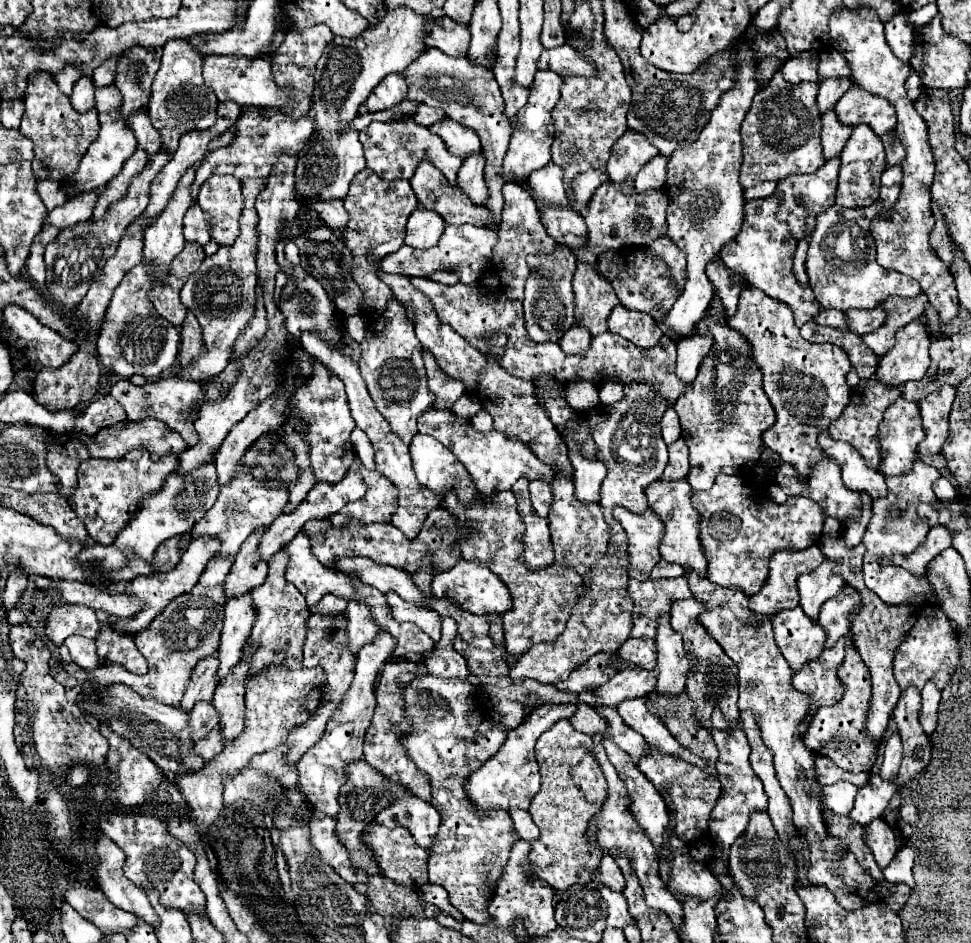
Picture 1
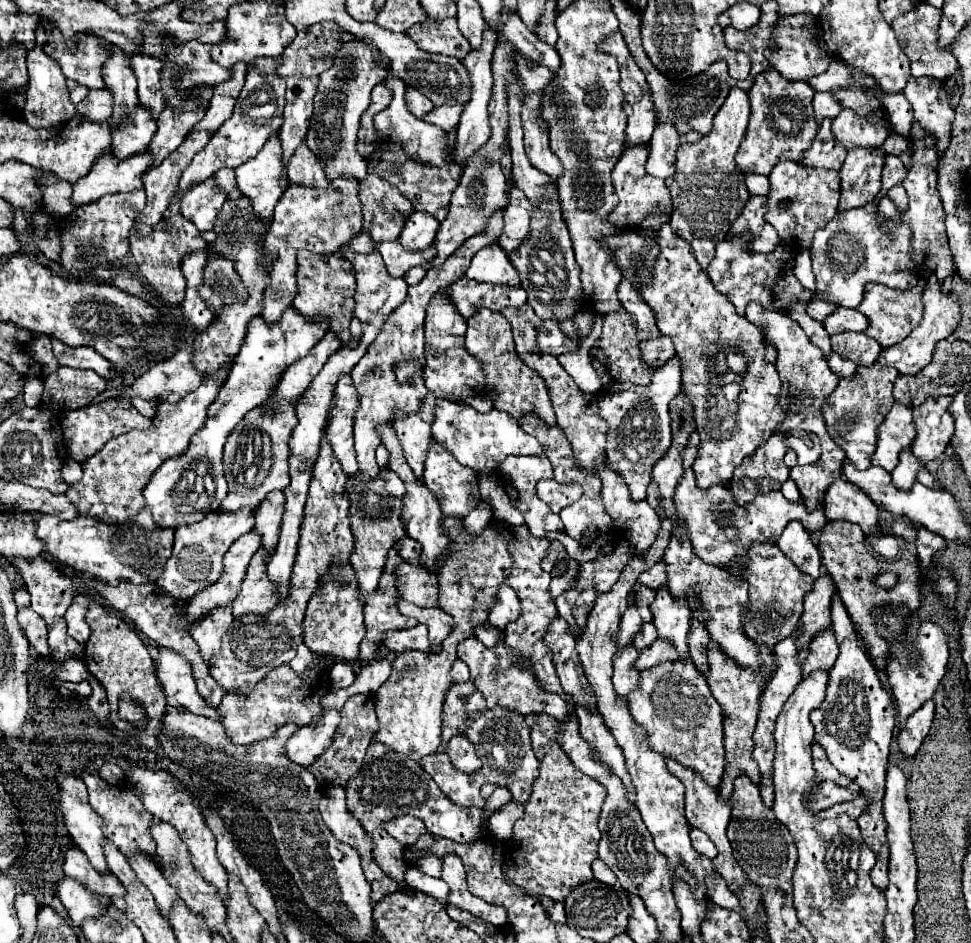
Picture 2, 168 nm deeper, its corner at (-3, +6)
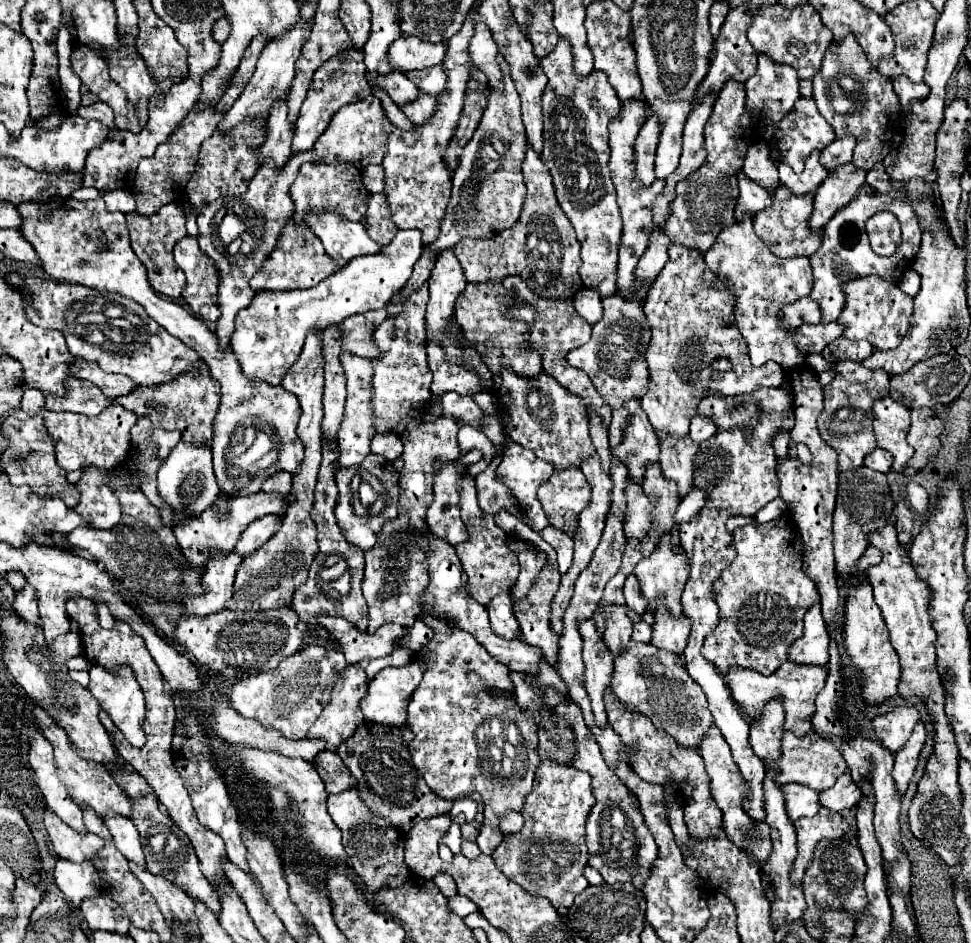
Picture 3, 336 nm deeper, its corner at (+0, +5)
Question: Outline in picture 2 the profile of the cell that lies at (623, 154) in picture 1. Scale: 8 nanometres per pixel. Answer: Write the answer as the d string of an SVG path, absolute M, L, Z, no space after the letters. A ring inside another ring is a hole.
M621 32L609 34L607 38L603 38L603 42L599 42L599 52L607 52L611 56L617 58L619 70L621 70L621 90L625 94L623 100L623 108L627 114L627 146L635 146L639 142L647 142L655 130L655 106L651 102L651 90L647 86L647 80L643 76L643 72L639 70L639 66L635 64L635 60L631 58L631 52L627 50L627 44L623 40Z

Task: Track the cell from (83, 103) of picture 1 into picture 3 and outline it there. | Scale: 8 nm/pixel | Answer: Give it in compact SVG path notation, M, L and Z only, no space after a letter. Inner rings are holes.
M96 101L94 105L88 105L88 107L78 107L76 115L84 117L84 119L96 119L108 127L112 127L112 123L114 123L114 111L102 101Z

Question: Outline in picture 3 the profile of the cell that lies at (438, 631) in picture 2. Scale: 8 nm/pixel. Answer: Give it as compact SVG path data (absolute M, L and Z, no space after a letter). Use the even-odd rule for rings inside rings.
M418 615L428 627L432 627L434 637L418 651L424 667L424 679L418 689L412 693L408 705L408 723L416 735L410 743L408 751L412 755L414 765L422 773L426 785L440 795L442 799L462 799L472 793L478 793L484 801L484 825L478 835L478 845L498 845L502 839L500 819L508 811L520 811L524 807L526 795L532 791L534 771L540 763L538 757L538 731L532 727L532 719L520 711L514 699L492 699L488 691L484 691L484 681L492 683L492 687L512 687L508 679L508 667L496 663L488 655L488 651L464 629L450 625L444 619L432 619L432 615Z

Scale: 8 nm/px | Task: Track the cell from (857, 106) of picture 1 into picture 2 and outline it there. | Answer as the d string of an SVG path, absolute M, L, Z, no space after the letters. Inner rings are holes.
M885 108L877 110L869 118L861 118L853 110L841 110L841 114L833 120L831 130L835 140L845 148L881 146L885 138L891 134L891 128L887 130L883 118L885 118Z

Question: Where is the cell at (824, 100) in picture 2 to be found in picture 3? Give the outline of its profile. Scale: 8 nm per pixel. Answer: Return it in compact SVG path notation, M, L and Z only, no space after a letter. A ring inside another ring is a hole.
M800 97L792 115L784 115L784 123L780 123L780 161L802 171L804 159L812 151L824 149L832 139L834 131L820 115L816 101Z

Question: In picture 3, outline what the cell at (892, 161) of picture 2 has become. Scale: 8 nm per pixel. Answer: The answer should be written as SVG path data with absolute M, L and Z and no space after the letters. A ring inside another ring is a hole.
M876 163L866 175L864 191L860 191L860 195L848 207L836 211L836 215L824 227L820 249L810 255L810 265L814 273L814 287L810 295L812 299L820 301L820 309L824 311L822 323L840 317L846 303L846 293L842 285L848 283L850 279L860 275L880 275L890 283L898 283L904 277L904 271L912 267L916 253L920 251L920 239L922 239L922 229L917 215L911 205L906 203L904 195L890 193L890 177L884 169L884 163ZM878 211L892 211L900 222L902 241L896 247L894 255L888 257L876 255L868 243L868 235L864 233L864 223Z

